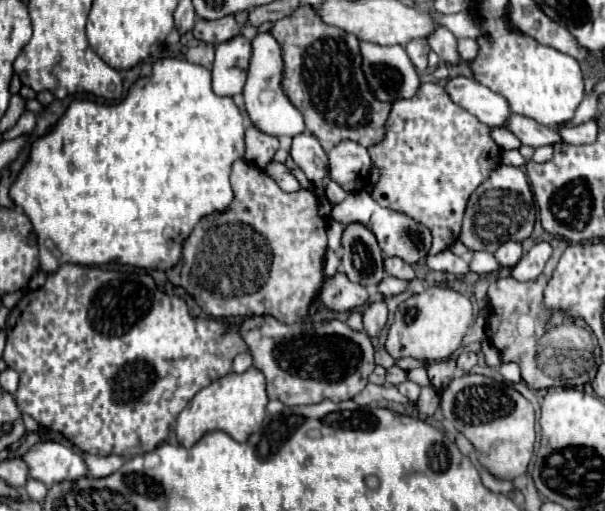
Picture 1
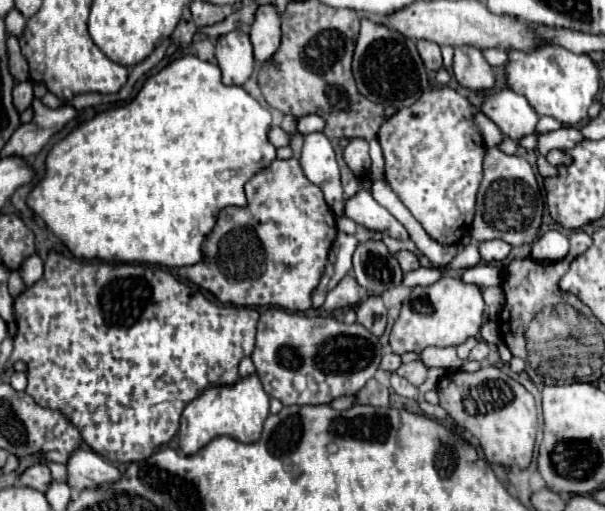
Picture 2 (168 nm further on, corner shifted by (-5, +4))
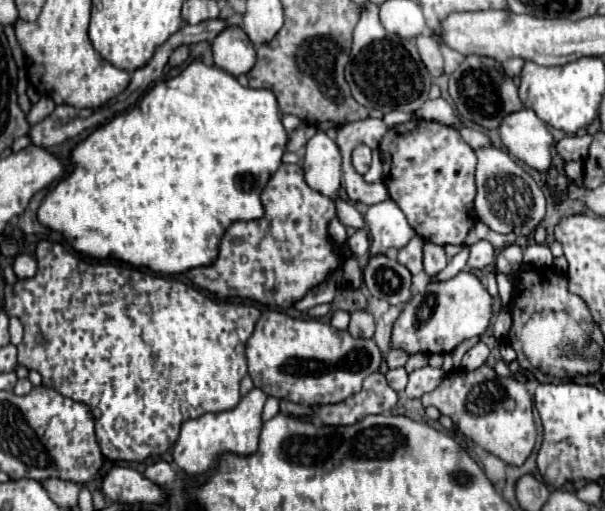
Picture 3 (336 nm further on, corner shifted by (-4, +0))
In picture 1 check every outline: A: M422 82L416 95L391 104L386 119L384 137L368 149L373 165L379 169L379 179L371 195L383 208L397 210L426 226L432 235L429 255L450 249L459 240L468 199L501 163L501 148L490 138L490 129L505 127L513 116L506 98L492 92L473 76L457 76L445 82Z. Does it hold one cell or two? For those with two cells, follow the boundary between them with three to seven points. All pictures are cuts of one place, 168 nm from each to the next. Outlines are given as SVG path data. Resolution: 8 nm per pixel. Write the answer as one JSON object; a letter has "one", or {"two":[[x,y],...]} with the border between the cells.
{"A":{"two":[[443,83],[445,91],[456,103],[491,127]]}}

